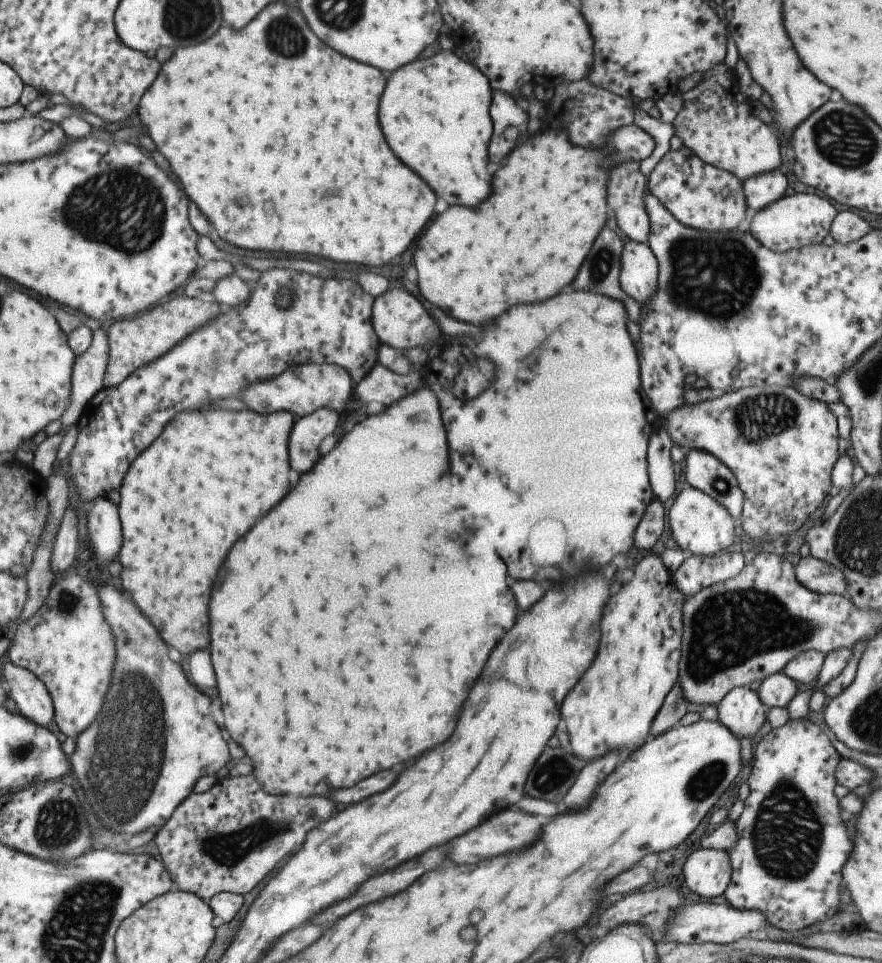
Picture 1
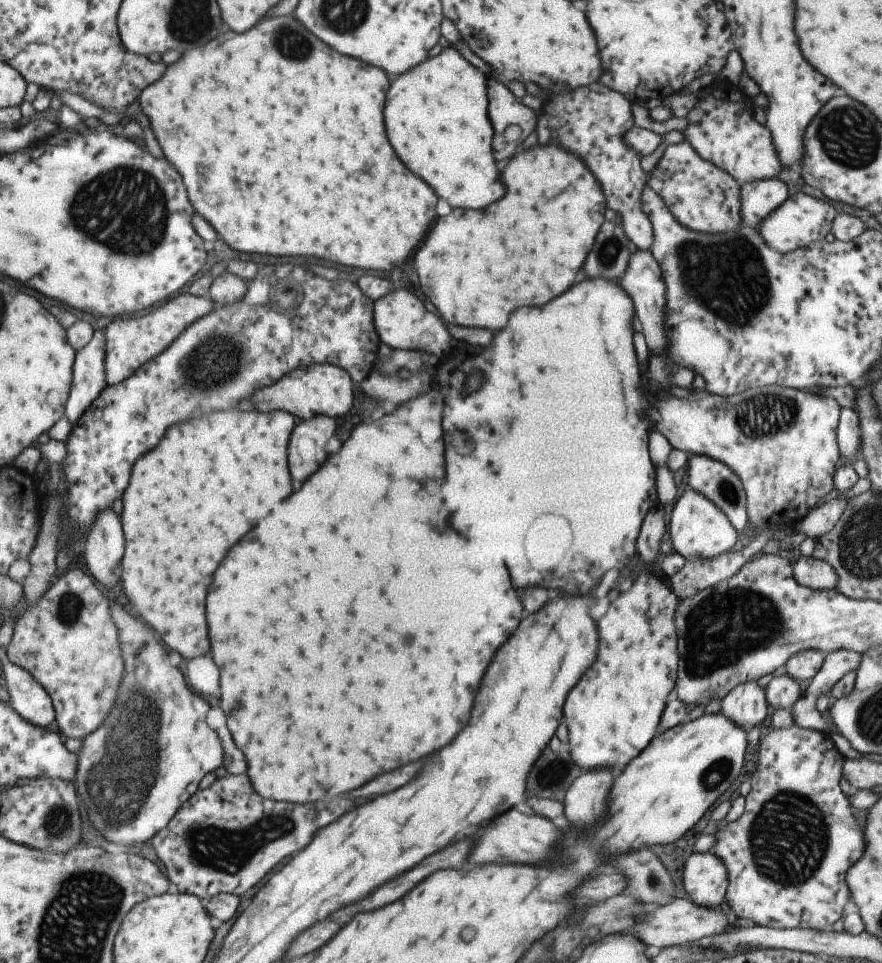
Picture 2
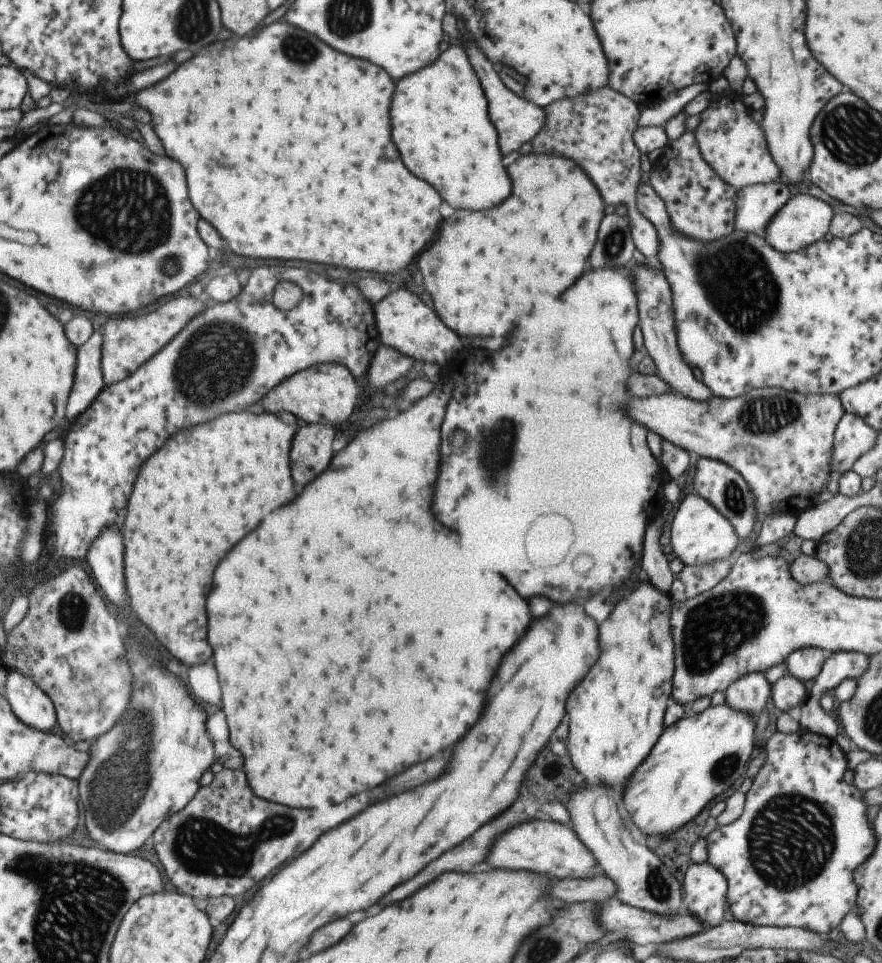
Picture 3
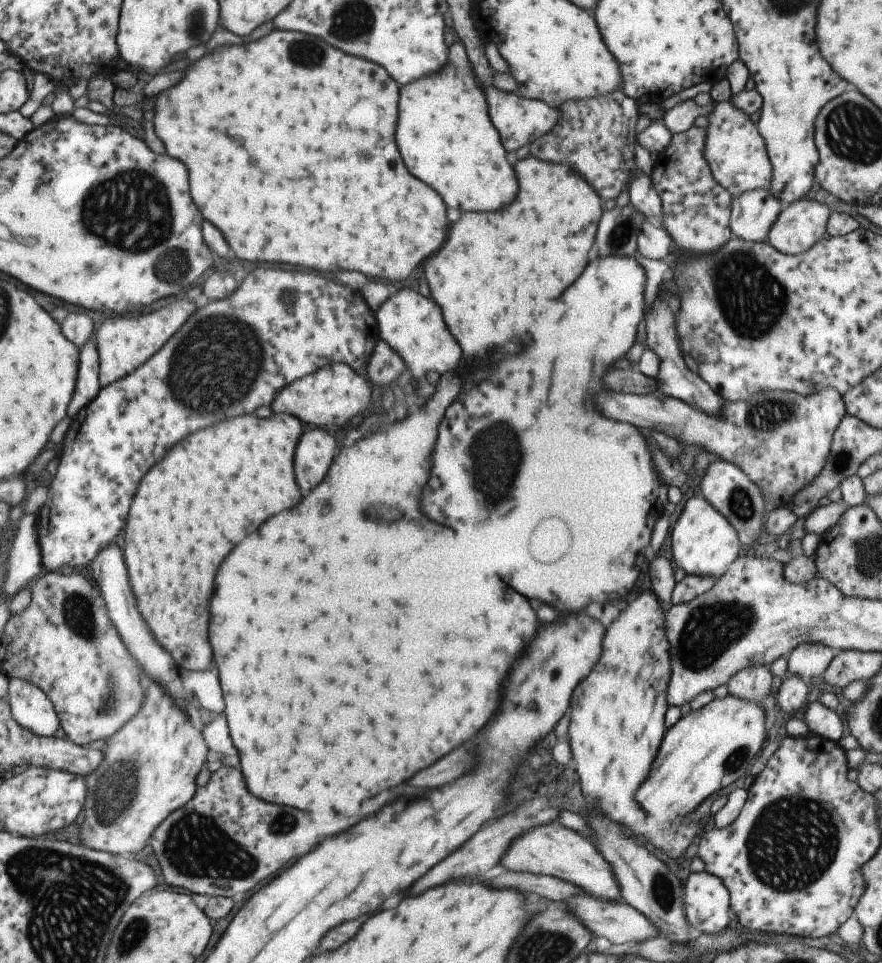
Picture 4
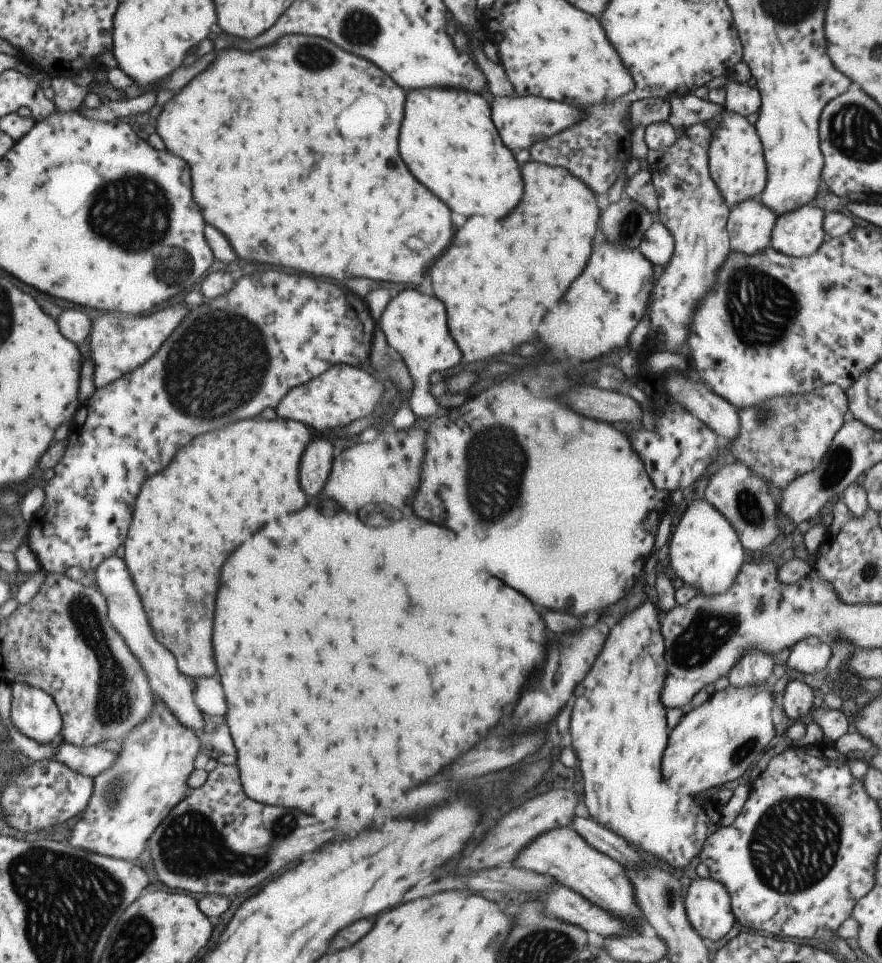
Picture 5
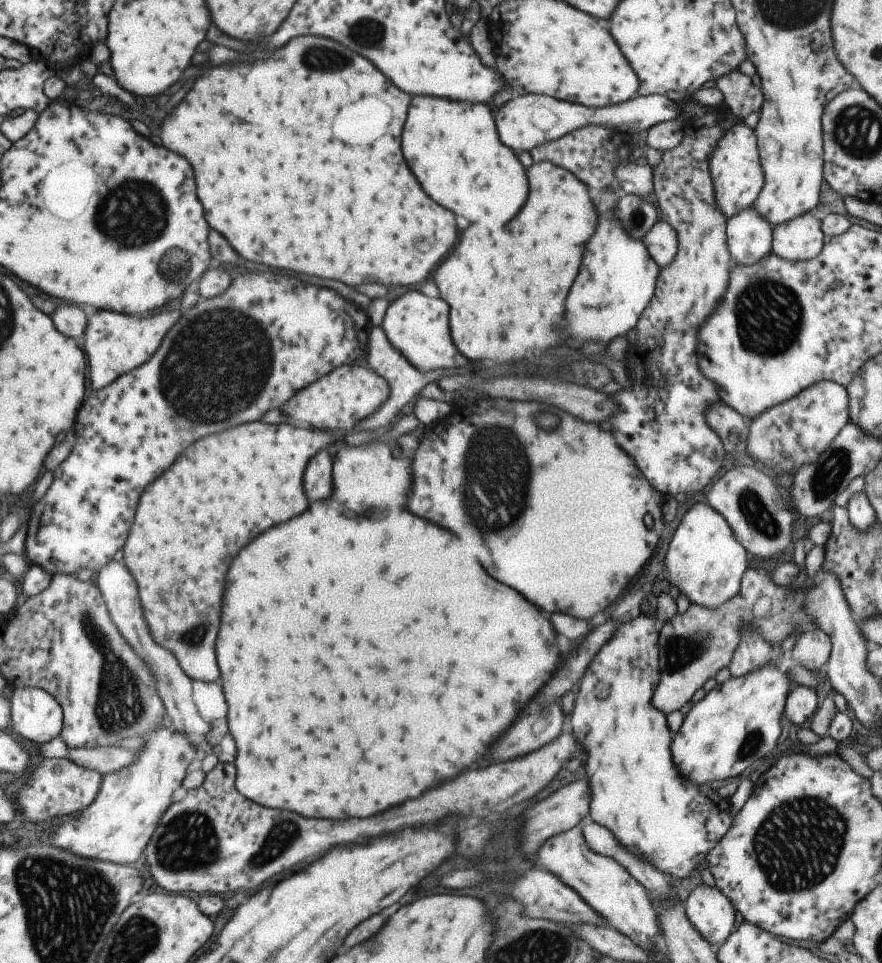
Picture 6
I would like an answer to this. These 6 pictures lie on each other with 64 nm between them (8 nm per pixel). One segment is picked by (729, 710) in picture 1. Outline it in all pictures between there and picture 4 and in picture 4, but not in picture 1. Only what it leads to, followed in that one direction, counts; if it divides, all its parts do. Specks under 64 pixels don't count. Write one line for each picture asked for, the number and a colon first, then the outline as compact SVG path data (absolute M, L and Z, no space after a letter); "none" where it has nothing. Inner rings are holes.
2: M755 680L741 682L721 698L719 712L735 726L741 726L745 732L749 732L767 716L765 690Z
3: M749 674L733 682L725 690L725 704L739 714L747 714L757 720L765 710L765 702L771 696L771 686L765 682L763 674Z
4: M757 666L757 668L745 668L731 676L727 682L727 692L733 698L739 698L747 704L761 704L763 698L771 694L771 674L769 668Z

